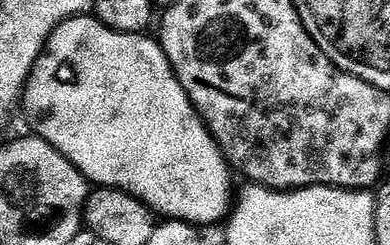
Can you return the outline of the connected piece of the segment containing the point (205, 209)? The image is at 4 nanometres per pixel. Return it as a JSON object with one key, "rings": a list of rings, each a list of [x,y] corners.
{"rings":[[[79,16],[76,18],[66,19],[65,22],[61,22],[59,26],[52,32],[52,36],[46,42],[45,51],[36,60],[36,64],[30,73],[30,79],[26,82],[26,88],[22,91],[20,110],[23,110],[23,112],[26,113],[26,118],[28,121],[30,121],[31,128],[34,129],[31,131],[33,131],[37,137],[43,138],[43,140],[45,140],[45,142],[48,144],[55,146],[55,148],[57,148],[59,152],[62,153],[62,155],[64,155],[68,161],[70,161],[70,163],[82,173],[87,182],[93,184],[95,187],[111,186],[113,190],[123,190],[124,192],[128,192],[131,194],[131,196],[133,196],[133,198],[138,198],[143,204],[145,204],[145,206],[150,207],[150,209],[154,211],[155,215],[161,216],[163,219],[191,223],[198,228],[203,228],[202,226],[210,226],[213,224],[213,222],[220,221],[222,217],[225,219],[227,215],[231,213],[232,202],[230,206],[230,173],[232,173],[232,167],[226,155],[222,153],[222,147],[218,145],[218,143],[215,141],[214,135],[211,134],[210,127],[206,125],[202,115],[194,109],[194,103],[191,102],[190,97],[186,95],[186,89],[180,84],[180,80],[178,79],[178,75],[175,74],[174,69],[170,67],[170,62],[168,59],[166,59],[166,53],[162,51],[161,45],[159,45],[155,39],[153,42],[152,39],[146,37],[150,36],[147,36],[145,33],[121,34],[115,30],[109,30],[109,28],[105,26],[103,22],[99,22],[97,17],[94,16]]]}

